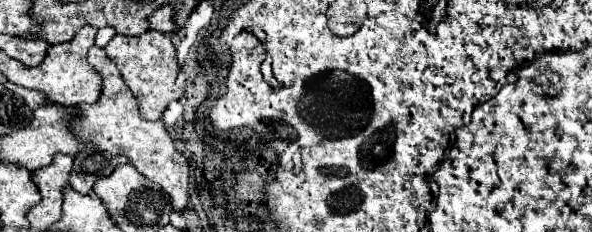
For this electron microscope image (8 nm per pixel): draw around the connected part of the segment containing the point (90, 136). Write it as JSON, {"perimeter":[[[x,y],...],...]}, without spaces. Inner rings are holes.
{"perimeter":[[[93,46],[89,50],[89,64],[99,70],[103,76],[103,92],[95,104],[79,104],[81,118],[75,124],[75,136],[87,144],[95,144],[97,150],[109,154],[123,154],[131,160],[131,164],[151,182],[159,184],[169,196],[175,210],[185,212],[189,204],[189,160],[183,152],[177,150],[175,142],[171,140],[163,120],[147,122],[139,114],[139,102],[133,92],[125,86],[121,72],[117,70],[115,62],[111,62],[105,54],[105,48]]]}

